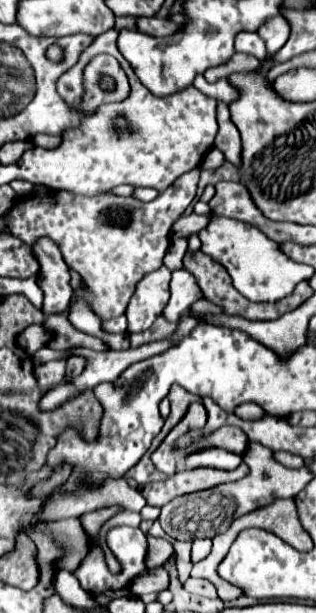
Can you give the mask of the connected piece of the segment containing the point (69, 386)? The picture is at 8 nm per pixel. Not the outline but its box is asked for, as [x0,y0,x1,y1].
[31,341,170,409]

